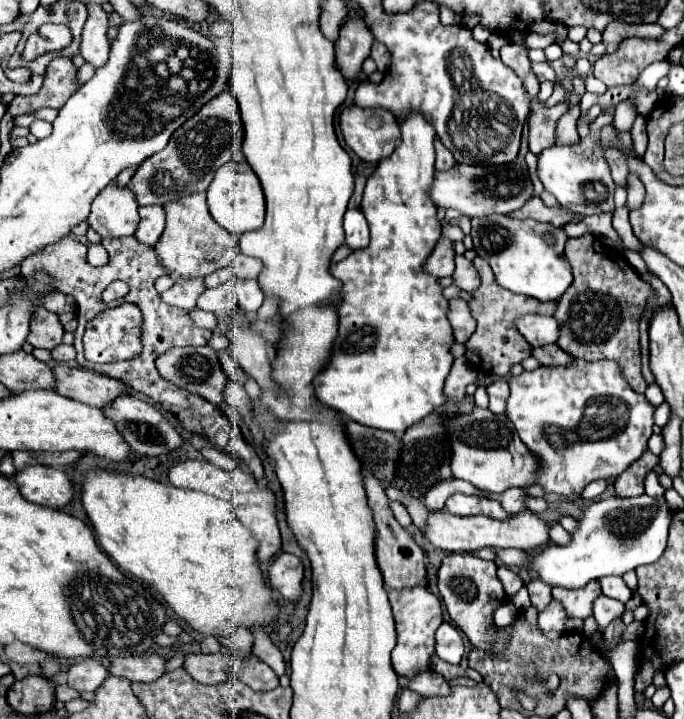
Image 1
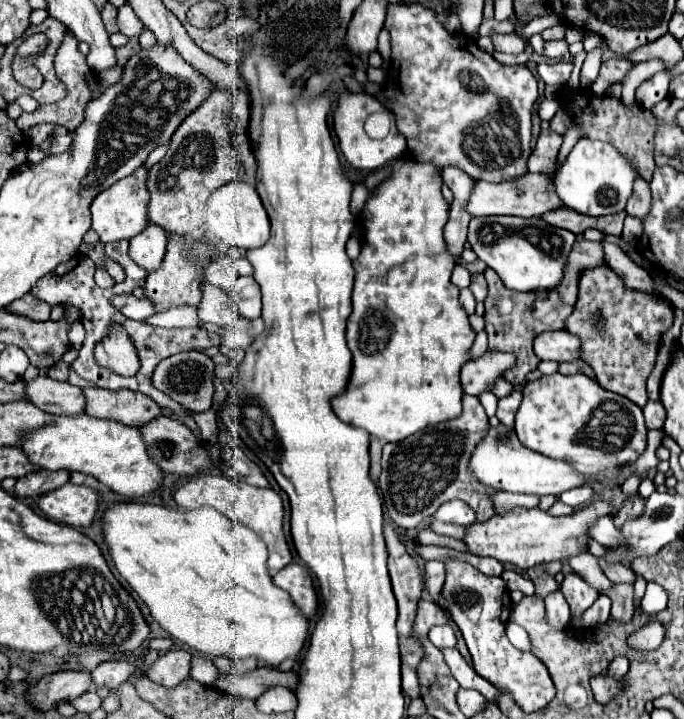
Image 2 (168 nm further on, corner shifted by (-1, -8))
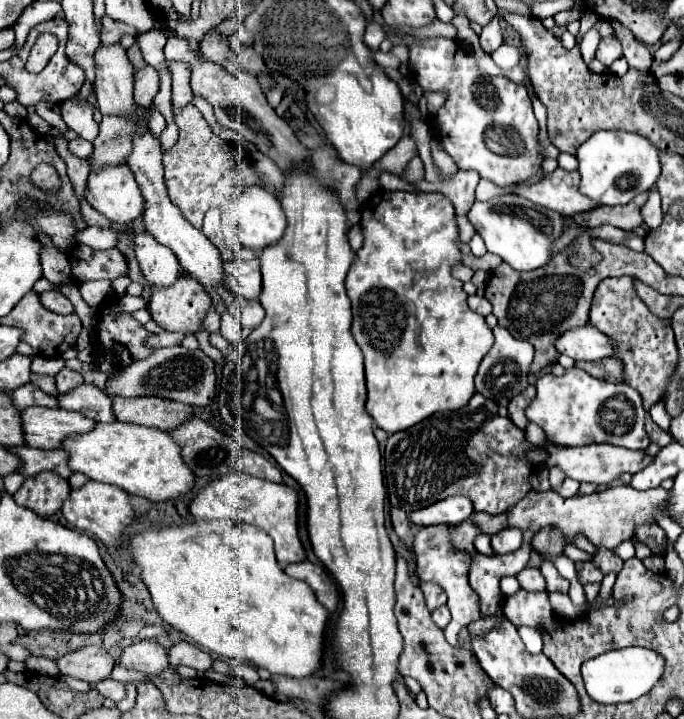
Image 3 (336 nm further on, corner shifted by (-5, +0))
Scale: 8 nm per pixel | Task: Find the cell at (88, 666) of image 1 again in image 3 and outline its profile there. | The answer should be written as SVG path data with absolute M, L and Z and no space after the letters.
M139 640L129 644L127 648L123 648L117 662L147 674L159 674L163 672L163 668L169 668L167 648L163 648L155 640Z

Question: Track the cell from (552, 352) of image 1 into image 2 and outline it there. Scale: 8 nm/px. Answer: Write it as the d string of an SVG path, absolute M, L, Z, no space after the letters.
M571 360L571 362L561 362L559 364L559 374L577 374L577 372L583 372L583 374L595 378L593 370L583 360Z

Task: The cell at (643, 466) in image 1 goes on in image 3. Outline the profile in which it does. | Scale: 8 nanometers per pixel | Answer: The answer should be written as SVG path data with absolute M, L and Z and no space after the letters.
M657 524L641 526L641 528L637 530L637 540L643 542L643 544L647 544L655 556L663 556L663 554L665 554L667 536L665 536L665 532L663 532Z

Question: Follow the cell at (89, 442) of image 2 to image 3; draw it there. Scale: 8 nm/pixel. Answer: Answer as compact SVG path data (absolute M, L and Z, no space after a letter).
M99 422L95 430L81 436L71 436L63 446L69 454L69 466L75 472L85 474L89 480L93 478L97 482L115 484L125 492L151 502L165 502L185 496L195 486L195 476L183 462L181 448L177 448L169 432L157 428L125 422Z

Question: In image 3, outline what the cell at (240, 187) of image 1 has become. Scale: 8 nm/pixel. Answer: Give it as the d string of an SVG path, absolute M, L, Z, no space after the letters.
M251 186L247 188L241 196L229 200L227 206L223 206L223 222L235 230L235 236L239 238L239 242L255 252L261 252L265 246L277 244L287 228L287 218L283 214L283 208L279 204L279 200L269 194L267 190L259 188L259 186Z

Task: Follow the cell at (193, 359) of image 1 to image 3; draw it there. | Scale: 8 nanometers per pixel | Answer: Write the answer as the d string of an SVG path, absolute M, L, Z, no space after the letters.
M183 346L159 348L151 356L119 368L115 376L107 378L105 394L109 396L159 396L189 406L207 406L215 398L215 364L203 350L187 350Z

